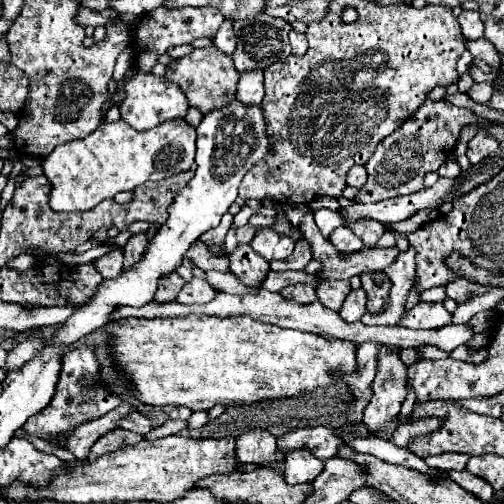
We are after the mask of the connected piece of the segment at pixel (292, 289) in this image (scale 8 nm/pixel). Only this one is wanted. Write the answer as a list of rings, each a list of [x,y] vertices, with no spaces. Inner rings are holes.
[[[288,285],[280,293],[286,299],[294,299],[296,303],[302,303],[302,305],[308,305],[308,303],[312,303],[312,301],[318,299],[312,285]]]

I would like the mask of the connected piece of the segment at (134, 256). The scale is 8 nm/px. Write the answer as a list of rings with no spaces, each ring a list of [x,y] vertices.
[[[138,233],[130,237],[130,241],[124,245],[124,269],[132,269],[132,265],[136,265],[140,257],[144,257],[146,247],[148,247],[146,233]]]

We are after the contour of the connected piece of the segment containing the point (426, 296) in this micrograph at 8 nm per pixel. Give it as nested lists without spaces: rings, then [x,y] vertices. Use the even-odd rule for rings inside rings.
[[[438,286],[427,289],[419,295],[420,301],[424,302],[443,302],[445,297],[445,286]]]

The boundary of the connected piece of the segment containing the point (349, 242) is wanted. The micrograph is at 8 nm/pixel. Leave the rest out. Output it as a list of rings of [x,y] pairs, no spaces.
[[[344,225],[338,227],[332,235],[330,235],[330,243],[340,251],[340,253],[354,253],[354,251],[360,251],[364,247],[364,243],[350,231],[346,229]]]

